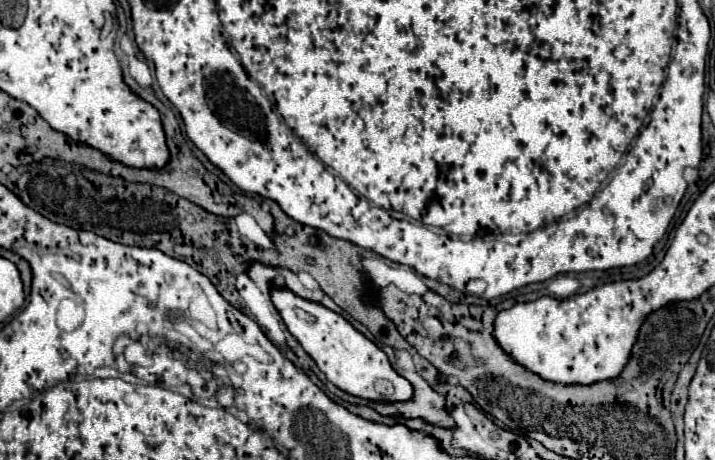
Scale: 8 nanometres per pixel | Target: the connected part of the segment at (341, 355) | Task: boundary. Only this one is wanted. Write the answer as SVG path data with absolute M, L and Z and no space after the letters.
M270 287L270 297L288 331L336 387L350 395L374 401L406 401L412 397L412 385L392 369L386 353L356 331L342 315L316 301L302 299L286 287Z

